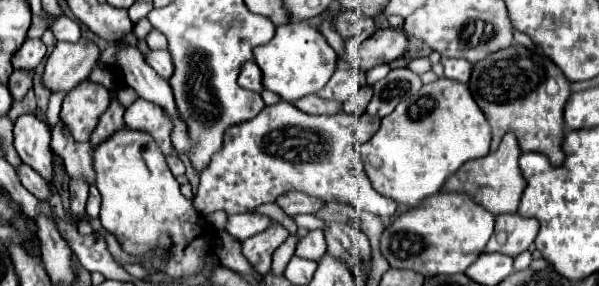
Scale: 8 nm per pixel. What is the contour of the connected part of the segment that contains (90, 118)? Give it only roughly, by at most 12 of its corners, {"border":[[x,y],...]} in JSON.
{"border":[[86,80],[66,94],[60,120],[76,142],[90,136],[112,96]]}

